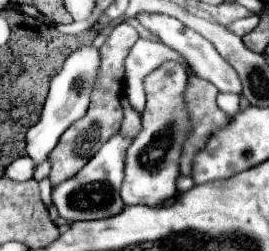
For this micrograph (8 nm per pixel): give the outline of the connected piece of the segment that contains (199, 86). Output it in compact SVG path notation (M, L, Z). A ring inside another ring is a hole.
M189 78L189 86L185 92L185 100L189 106L191 122L193 122L193 134L183 146L181 156L181 174L191 176L191 162L199 150L203 150L203 144L207 144L207 138L215 134L215 130L223 128L231 116L219 110L215 98L219 90L211 86L211 82L203 78Z

